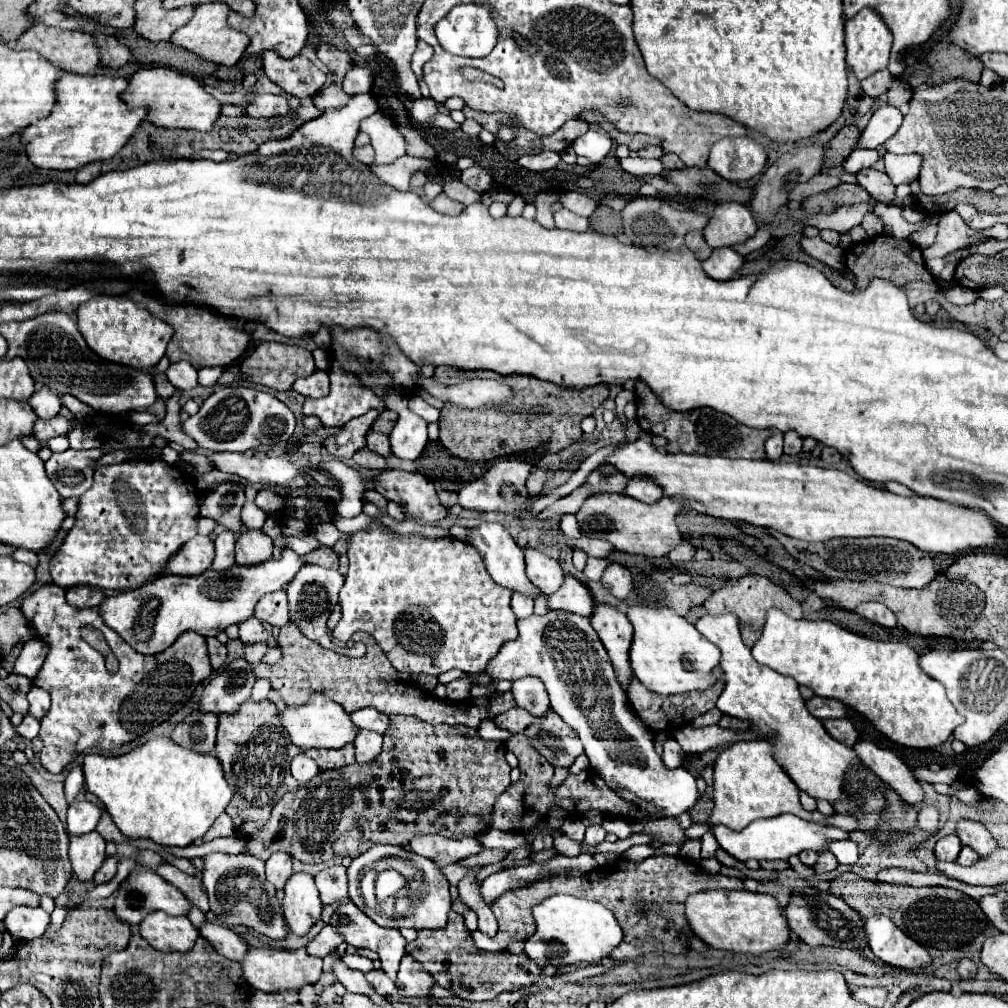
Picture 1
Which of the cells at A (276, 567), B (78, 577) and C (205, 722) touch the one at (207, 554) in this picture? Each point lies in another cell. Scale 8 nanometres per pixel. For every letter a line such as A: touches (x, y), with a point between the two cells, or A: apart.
A: touches (186, 575)
B: touches (177, 550)
C: apart

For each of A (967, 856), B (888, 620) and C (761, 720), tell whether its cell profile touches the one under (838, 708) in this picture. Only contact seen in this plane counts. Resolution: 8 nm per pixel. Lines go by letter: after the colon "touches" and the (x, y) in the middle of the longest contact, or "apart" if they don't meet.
A: apart
B: apart
C: touches (811, 712)

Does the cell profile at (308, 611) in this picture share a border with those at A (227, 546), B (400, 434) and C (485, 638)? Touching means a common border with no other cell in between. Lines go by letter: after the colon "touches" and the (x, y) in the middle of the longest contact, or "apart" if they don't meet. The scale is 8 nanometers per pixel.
A: apart
B: apart
C: touches (340, 589)

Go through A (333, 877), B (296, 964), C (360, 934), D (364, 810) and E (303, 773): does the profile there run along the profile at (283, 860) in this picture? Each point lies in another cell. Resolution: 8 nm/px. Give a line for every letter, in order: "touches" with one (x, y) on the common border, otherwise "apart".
A: apart
B: apart
C: apart
D: touches (278, 851)
E: apart

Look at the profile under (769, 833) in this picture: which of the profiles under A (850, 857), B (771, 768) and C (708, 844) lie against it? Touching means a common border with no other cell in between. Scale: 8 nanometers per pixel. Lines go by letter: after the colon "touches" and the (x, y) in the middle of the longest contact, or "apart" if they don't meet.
A: touches (834, 839)
B: touches (780, 815)
C: touches (715, 838)

